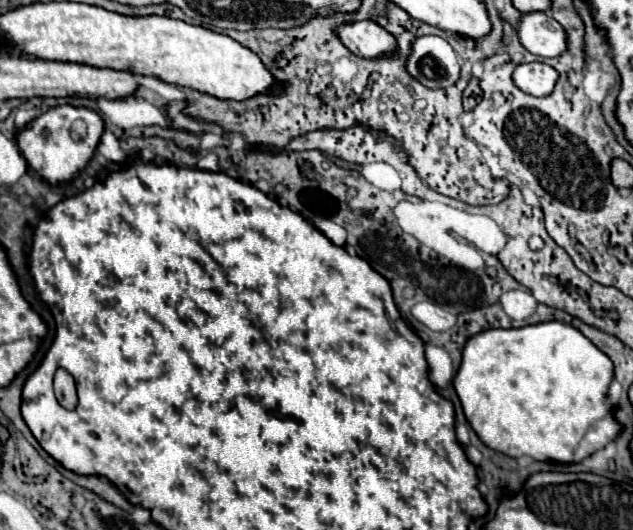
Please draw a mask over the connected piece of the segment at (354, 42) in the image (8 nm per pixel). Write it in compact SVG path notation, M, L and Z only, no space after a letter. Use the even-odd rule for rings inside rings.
M372 20L342 24L338 36L348 50L362 58L390 58L398 50L396 38Z

